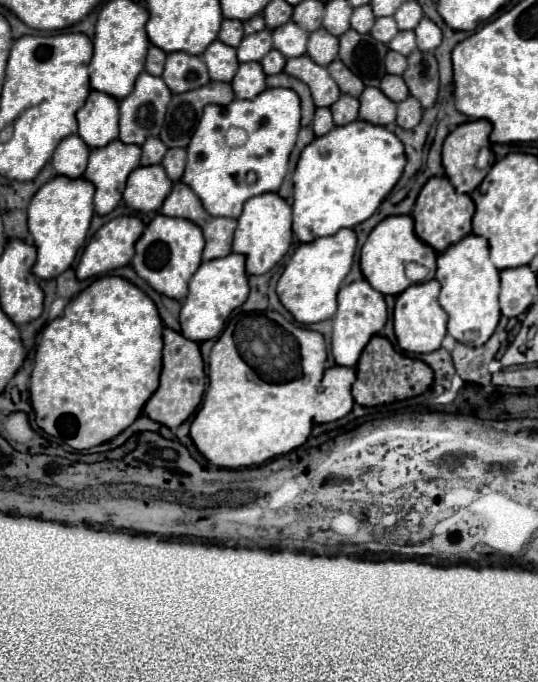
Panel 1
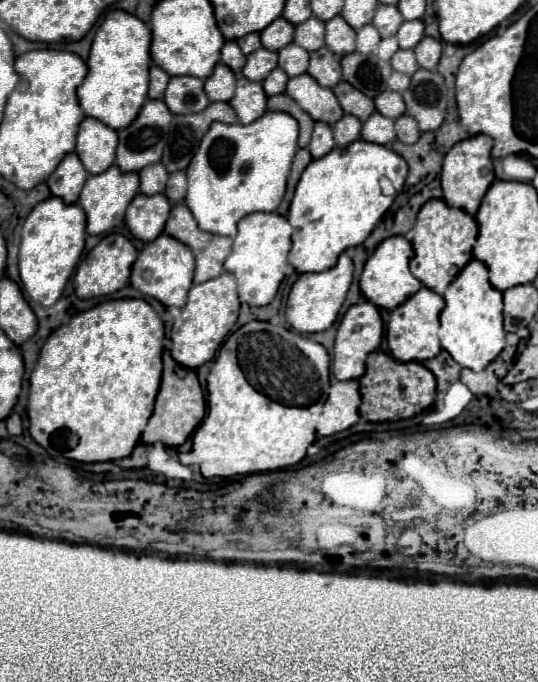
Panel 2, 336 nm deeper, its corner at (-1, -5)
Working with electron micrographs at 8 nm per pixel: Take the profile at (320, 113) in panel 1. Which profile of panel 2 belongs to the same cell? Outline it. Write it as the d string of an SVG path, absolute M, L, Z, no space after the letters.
M315 123L315 131L309 143L309 153L313 155L313 159L327 155L333 147L335 147L335 139L333 139L331 127L325 123Z

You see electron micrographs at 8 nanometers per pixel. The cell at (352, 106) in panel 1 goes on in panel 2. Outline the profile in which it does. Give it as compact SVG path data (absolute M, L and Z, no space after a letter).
M343 115L341 121L337 121L337 125L333 125L333 133L335 133L335 143L339 147L347 147L359 139L361 121L353 115Z

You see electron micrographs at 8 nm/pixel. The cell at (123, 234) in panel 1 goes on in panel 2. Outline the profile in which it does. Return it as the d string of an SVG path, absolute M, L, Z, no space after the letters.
M111 233L111 235L103 237L101 243L97 247L93 247L77 267L77 273L73 279L77 297L81 297L81 299L103 297L103 295L123 289L129 283L131 265L135 259L137 259L137 249L133 247L133 243L127 237L123 237L119 233Z

